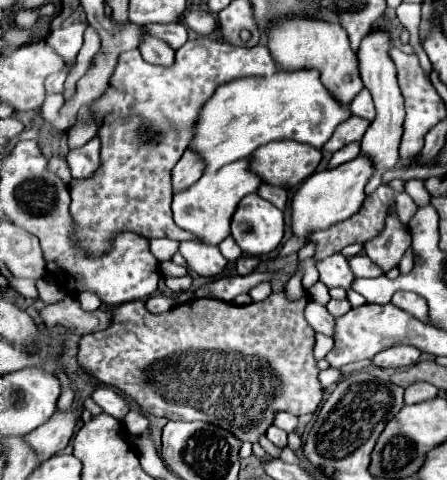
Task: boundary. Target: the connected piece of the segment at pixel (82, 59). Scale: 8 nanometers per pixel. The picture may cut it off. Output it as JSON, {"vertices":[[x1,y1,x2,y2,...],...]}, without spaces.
{"vertices":[[89,25,84,34,83,45,77,55,76,65,69,72,65,82,65,101,71,100,75,94,77,82,88,70,93,56,98,52,100,47,101,40,99,35,97,34,97,31,91,25]]}

